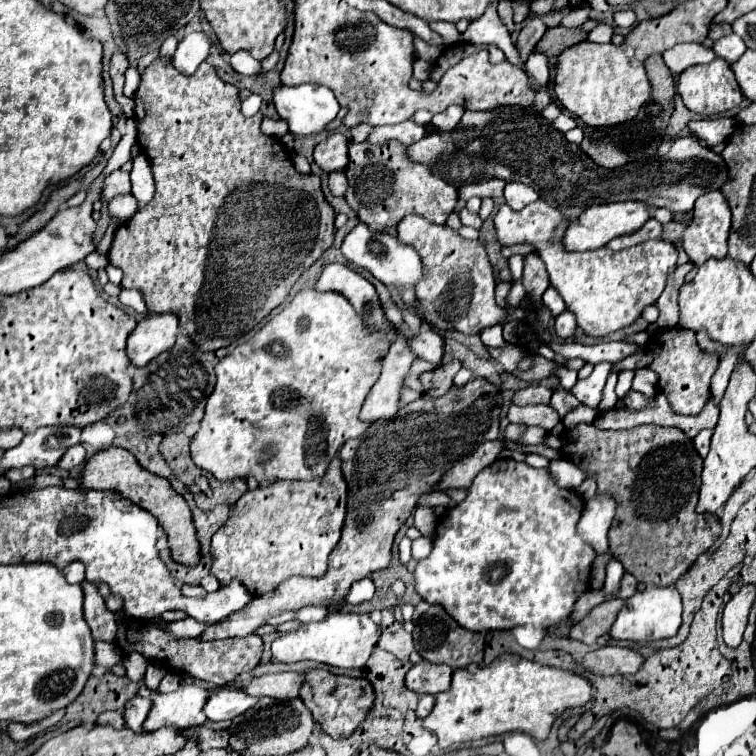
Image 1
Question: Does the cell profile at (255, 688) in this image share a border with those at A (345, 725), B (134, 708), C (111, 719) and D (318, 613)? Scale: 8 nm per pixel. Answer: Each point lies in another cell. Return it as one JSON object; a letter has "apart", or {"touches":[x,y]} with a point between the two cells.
{"A":{"touches":[300,686]},"B":"apart","C":"apart","D":"apart"}

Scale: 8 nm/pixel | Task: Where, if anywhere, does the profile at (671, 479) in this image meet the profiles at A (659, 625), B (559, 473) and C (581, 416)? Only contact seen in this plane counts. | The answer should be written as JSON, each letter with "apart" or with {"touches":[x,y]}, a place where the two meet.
{"A":{"touches":[659,585]},"B":{"touches":[576,465]},"C":{"touches":[578,423]}}

